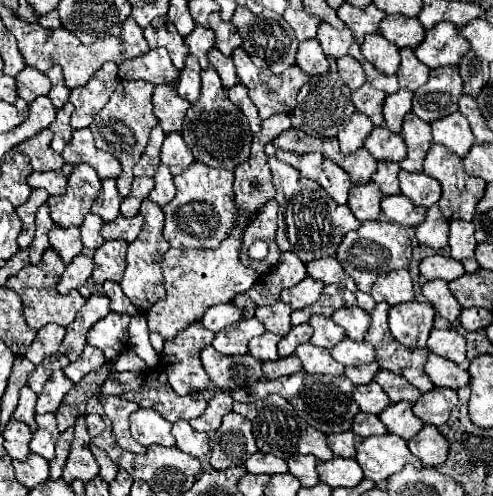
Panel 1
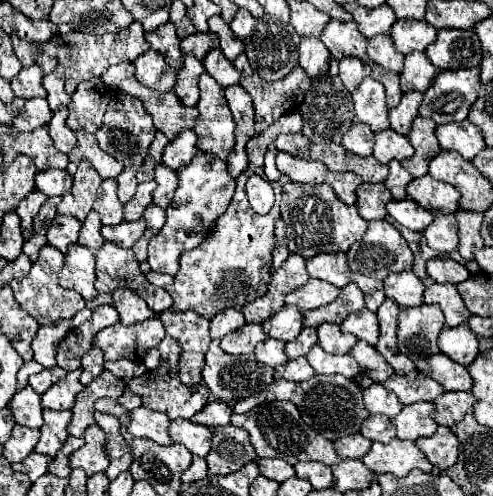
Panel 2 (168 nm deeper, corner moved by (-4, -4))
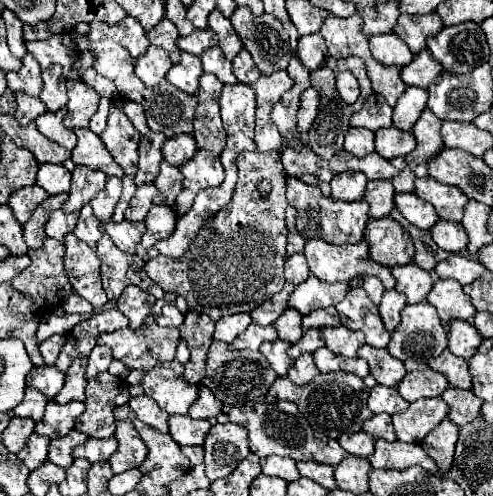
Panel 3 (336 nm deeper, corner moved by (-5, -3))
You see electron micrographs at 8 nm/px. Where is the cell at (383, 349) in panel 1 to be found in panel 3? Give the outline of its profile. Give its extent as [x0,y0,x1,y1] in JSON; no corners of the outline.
[379,289,405,333]

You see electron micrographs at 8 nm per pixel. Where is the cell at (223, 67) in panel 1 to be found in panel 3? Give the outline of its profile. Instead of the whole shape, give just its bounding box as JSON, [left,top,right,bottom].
[201,47,237,85]

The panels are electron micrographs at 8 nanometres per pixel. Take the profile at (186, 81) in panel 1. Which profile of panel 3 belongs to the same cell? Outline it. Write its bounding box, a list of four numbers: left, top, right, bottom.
[167,53,203,95]

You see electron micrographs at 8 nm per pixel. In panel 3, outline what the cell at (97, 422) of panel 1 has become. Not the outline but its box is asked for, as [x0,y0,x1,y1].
[109,421,147,473]

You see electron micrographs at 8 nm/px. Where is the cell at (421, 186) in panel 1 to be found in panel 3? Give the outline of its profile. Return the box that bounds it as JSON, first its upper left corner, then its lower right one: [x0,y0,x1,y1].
[415,177,469,221]

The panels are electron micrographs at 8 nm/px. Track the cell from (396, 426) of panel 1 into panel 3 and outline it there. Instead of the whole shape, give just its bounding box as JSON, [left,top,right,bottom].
[393,397,449,443]

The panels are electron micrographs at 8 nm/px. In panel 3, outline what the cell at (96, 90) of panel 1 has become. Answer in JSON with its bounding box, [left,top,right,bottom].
[63,79,101,129]

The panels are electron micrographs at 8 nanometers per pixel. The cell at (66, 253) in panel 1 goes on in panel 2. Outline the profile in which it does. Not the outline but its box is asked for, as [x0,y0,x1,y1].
[46,216,80,254]

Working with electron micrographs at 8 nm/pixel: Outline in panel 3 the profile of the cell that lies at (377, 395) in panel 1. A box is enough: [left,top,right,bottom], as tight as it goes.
[369,385,409,413]

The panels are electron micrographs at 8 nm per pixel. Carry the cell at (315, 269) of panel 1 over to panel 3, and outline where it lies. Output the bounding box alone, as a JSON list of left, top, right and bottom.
[303,239,393,289]

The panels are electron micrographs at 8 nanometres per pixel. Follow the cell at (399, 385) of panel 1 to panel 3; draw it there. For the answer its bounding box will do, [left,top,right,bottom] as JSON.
[397,361,447,401]

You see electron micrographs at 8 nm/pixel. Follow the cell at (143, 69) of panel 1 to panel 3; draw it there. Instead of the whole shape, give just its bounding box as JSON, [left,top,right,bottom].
[135,45,173,87]

